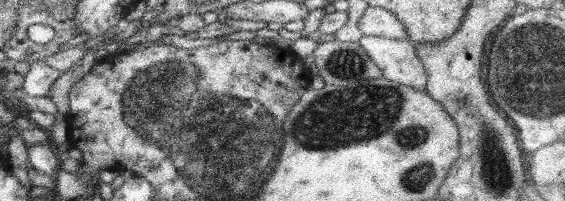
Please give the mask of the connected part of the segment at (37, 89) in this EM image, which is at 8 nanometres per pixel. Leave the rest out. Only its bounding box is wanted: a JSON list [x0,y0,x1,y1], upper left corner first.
[22,57,63,97]

